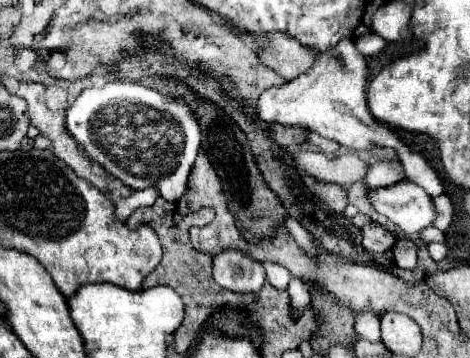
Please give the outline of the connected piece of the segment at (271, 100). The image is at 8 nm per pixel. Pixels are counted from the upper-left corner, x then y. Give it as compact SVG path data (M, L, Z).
M344 37L338 41L334 49L330 49L330 53L322 55L306 73L302 73L294 81L282 87L272 87L262 91L258 99L258 119L266 123L302 125L326 139L336 141L338 145L344 145L356 151L368 151L372 147L394 149L396 157L400 159L406 171L406 177L412 183L426 189L430 197L442 195L444 186L432 165L420 153L412 153L402 143L402 139L394 129L382 123L378 125L378 121L370 117L368 103L366 103L366 77L368 77L366 57L356 49L354 39Z

